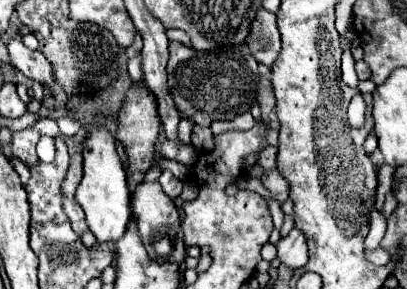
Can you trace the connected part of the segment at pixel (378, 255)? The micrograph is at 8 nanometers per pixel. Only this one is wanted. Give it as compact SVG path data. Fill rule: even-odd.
M381 247L375 250L365 250L364 253L368 261L379 266L386 265L390 260L389 254Z

